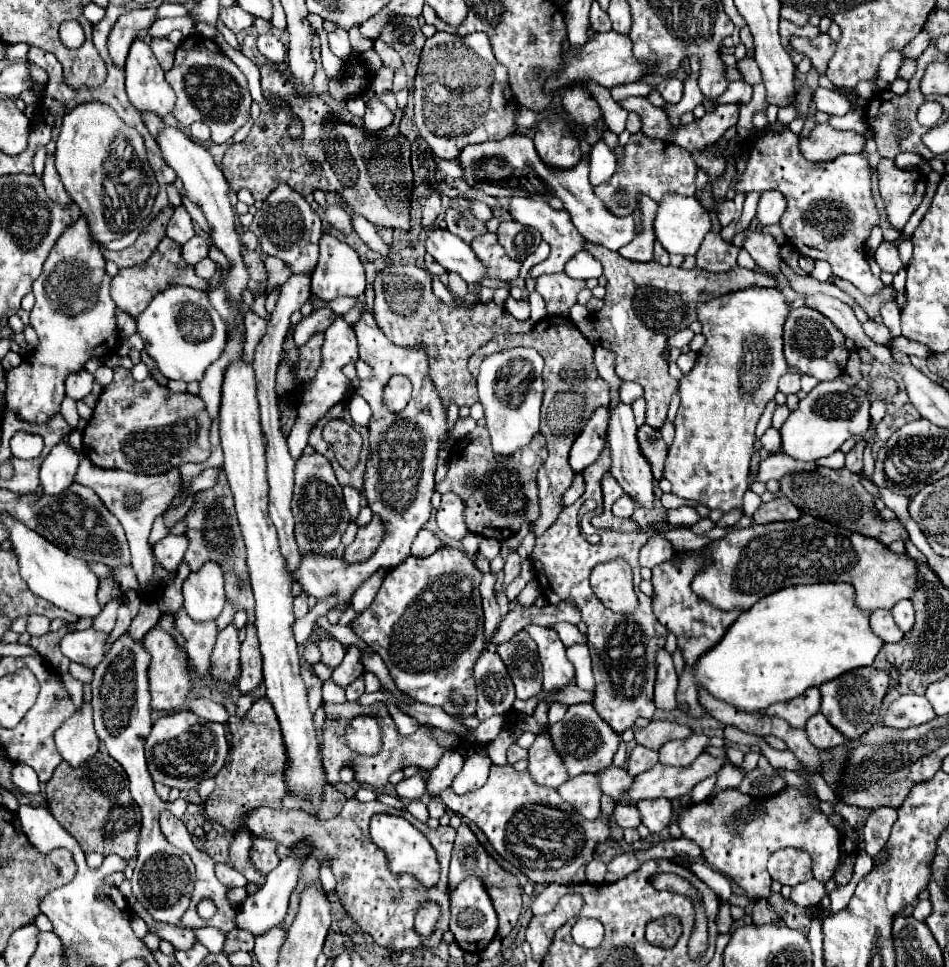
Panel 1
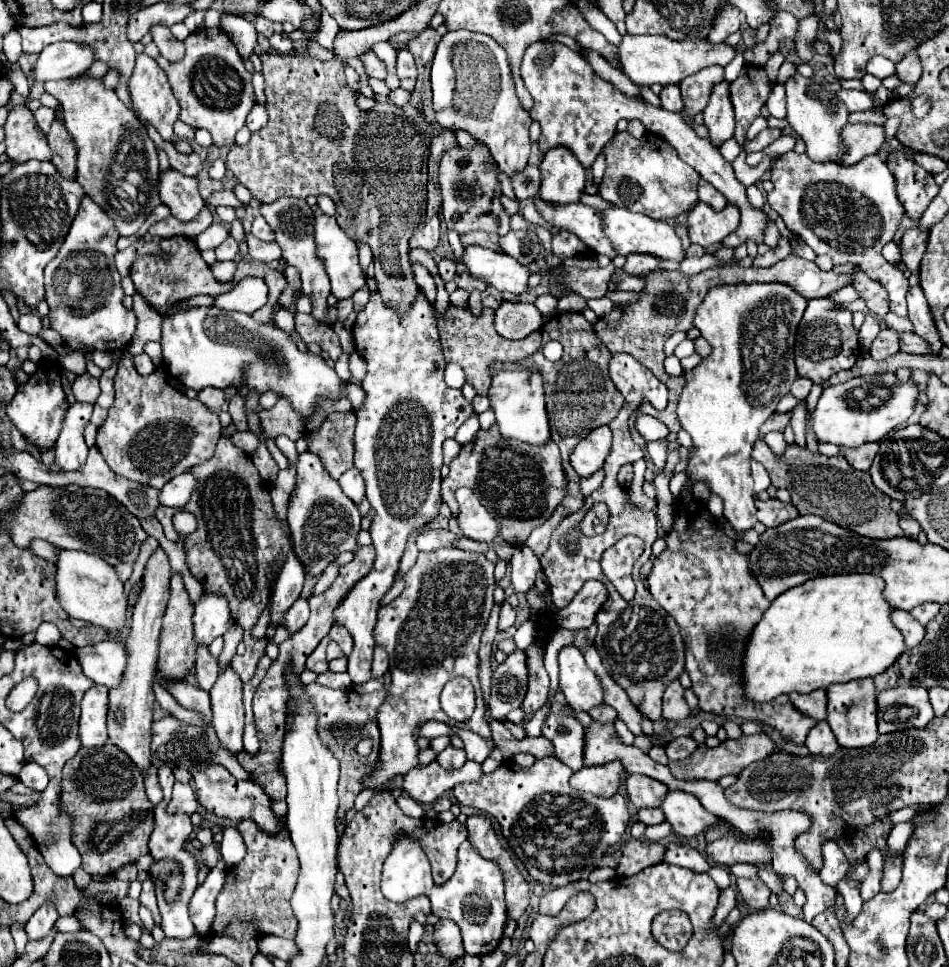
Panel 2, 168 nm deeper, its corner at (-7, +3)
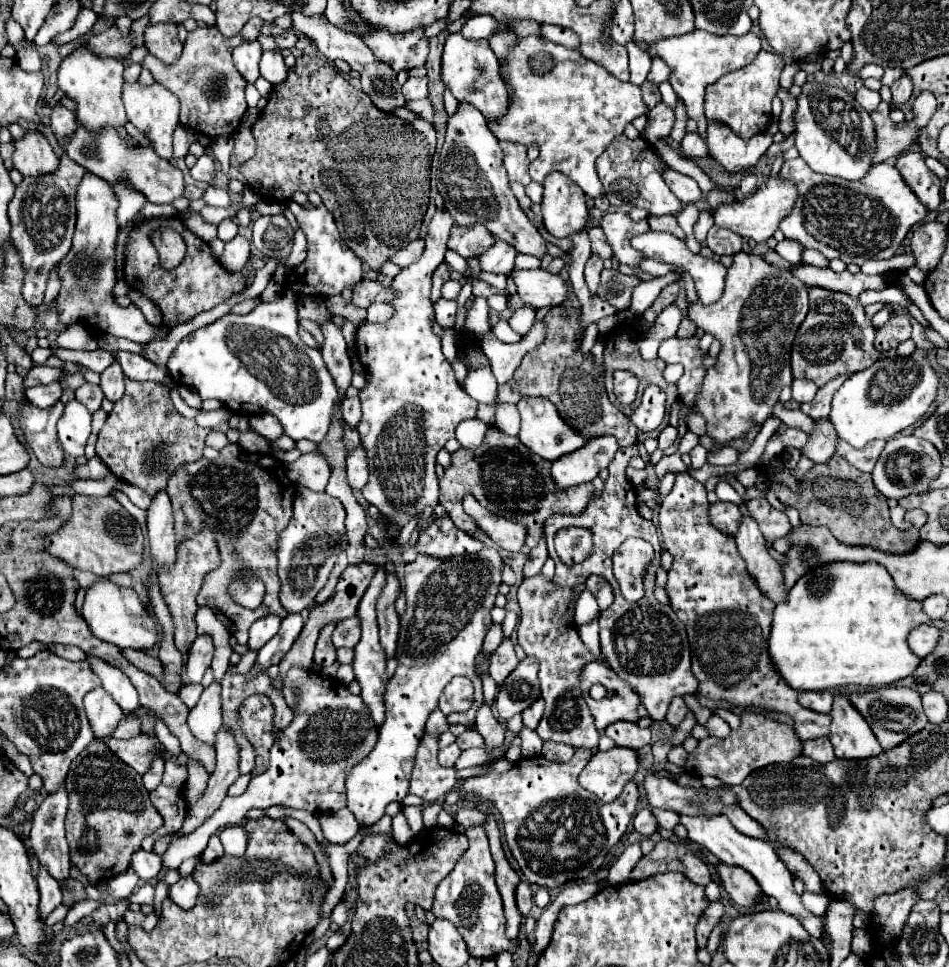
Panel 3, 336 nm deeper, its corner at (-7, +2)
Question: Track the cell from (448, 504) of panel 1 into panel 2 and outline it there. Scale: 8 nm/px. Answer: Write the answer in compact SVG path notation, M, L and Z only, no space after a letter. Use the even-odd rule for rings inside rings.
M470 488L456 490L458 500L458 526L462 536L476 542L492 542L496 538L496 518L480 504L478 496Z

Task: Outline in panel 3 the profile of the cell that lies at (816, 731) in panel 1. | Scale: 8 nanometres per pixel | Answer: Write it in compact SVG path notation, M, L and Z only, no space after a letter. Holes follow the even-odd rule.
M826 737L806 741L804 743L804 755L808 755L814 761L820 761L820 763L830 763L830 761L836 759L834 757L834 749L832 749L832 743Z

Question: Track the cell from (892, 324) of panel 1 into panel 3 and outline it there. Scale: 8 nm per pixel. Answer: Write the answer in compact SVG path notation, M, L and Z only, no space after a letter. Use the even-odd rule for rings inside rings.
M798 157L782 165L780 177L796 181L800 191L792 213L780 223L782 233L788 239L800 241L804 247L820 251L828 259L838 257L844 263L890 259L896 255L908 231L928 215L928 209L892 163L872 165L864 181L840 181L840 177L812 173Z

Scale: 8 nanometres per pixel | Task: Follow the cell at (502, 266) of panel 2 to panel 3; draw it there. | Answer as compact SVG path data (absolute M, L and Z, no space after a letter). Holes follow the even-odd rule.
M544 269L512 271L510 277L516 281L518 295L528 307L556 307L568 299L568 283L554 273Z

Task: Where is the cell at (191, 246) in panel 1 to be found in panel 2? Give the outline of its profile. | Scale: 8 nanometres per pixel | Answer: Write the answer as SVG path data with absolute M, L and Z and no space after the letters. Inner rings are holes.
M228 236L214 252L218 260L234 260L238 254L238 242L232 236Z

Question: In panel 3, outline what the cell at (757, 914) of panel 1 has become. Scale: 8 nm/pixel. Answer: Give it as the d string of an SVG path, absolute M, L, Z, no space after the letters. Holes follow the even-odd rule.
M718 863L716 865L716 875L718 875L722 887L726 889L726 893L732 897L732 901L736 905L752 907L752 905L758 903L760 885L756 883L756 879L746 869Z

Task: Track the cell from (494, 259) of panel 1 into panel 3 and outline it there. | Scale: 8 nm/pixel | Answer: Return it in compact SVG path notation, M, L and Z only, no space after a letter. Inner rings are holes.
M454 225L450 231L450 239L448 239L448 249L456 251L460 257L480 257L486 249L492 247L492 243L496 241L494 235L488 233L488 229L484 229L484 225L468 225L468 227L460 227Z

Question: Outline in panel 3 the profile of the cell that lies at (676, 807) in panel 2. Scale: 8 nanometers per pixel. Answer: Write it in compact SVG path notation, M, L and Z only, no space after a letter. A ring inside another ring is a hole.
M682 815L680 823L688 829L688 839L690 839L690 841L706 847L706 849L708 849L710 853L714 853L722 863L726 863L726 865L736 865L736 867L742 867L742 869L746 869L748 873L752 873L752 877L758 881L758 885L762 887L762 891L764 891L768 897L778 899L782 911L796 915L796 919L806 927L806 931L808 931L814 939L820 939L820 937L822 937L822 931L824 931L822 917L812 915L812 913L802 905L800 895L794 891L792 873L786 869L786 865L778 859L778 855L774 853L774 849L772 849L766 841L752 839L752 837L746 837L746 835L738 833L738 831L732 827L732 823L728 821L728 817L724 817L724 815L720 815L720 817L688 817L688 815Z

